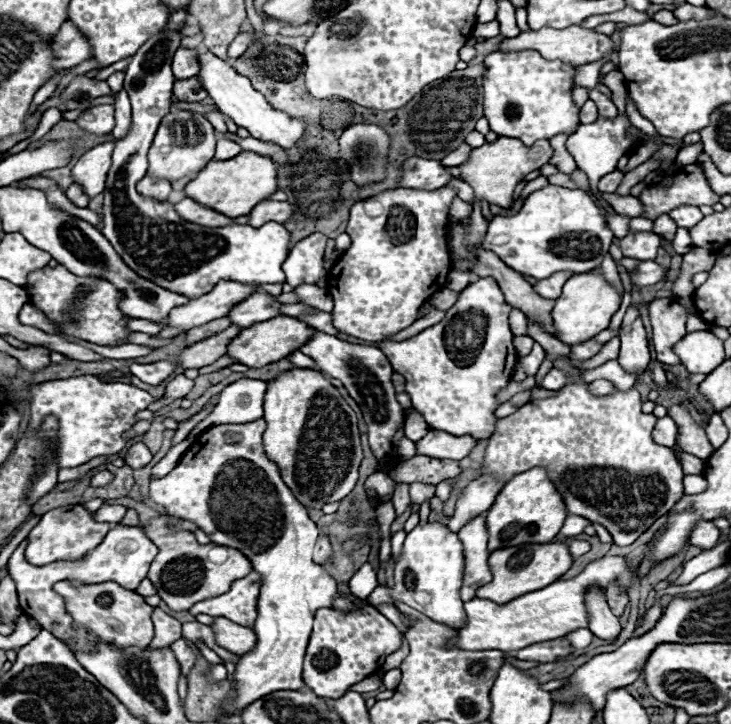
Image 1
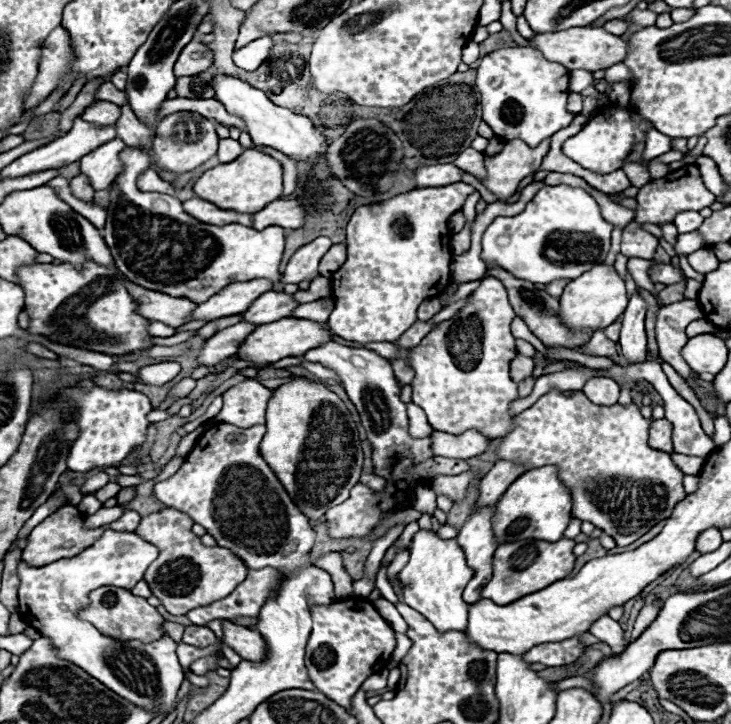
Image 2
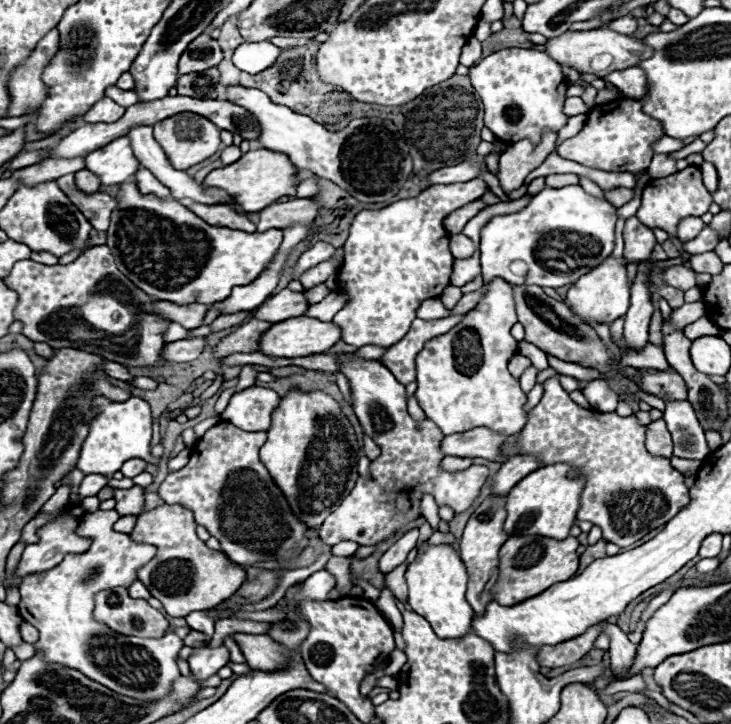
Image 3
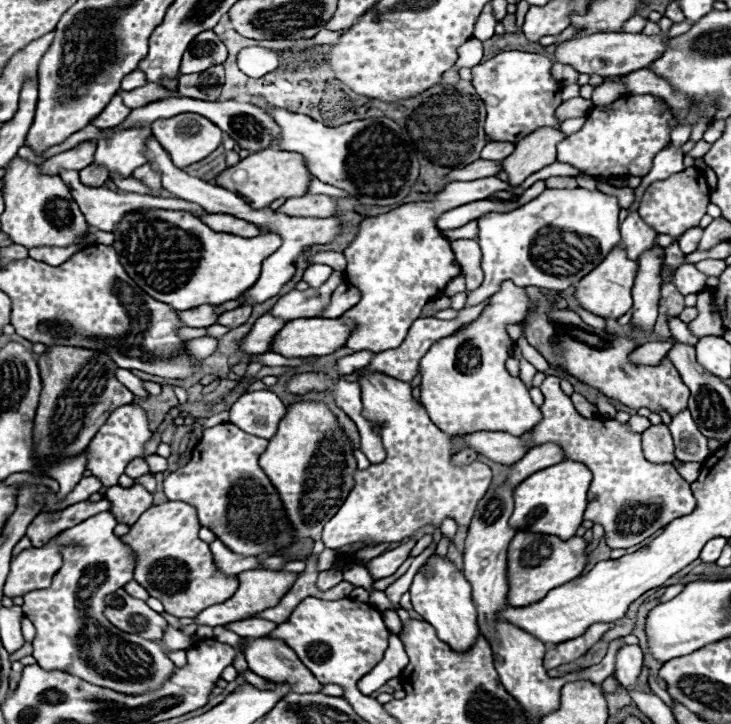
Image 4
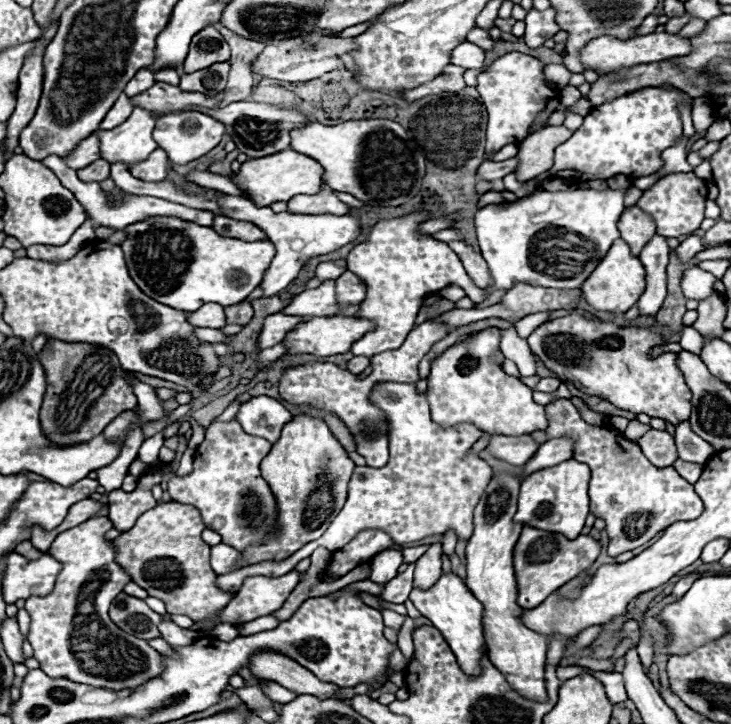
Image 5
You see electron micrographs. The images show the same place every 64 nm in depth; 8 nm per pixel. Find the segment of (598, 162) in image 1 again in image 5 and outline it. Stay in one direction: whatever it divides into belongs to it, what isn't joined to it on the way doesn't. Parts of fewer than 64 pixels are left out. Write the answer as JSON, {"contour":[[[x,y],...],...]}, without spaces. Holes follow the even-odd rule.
{"contour":[[[644,88],[596,106],[584,118],[584,124],[574,132],[574,136],[556,148],[550,174],[560,176],[562,170],[574,170],[578,172],[574,182],[586,182],[608,180],[618,174],[640,178],[658,172],[664,164],[662,152],[678,144],[682,138],[682,118],[678,110],[680,102],[688,102],[692,108],[694,98],[674,90]]]}

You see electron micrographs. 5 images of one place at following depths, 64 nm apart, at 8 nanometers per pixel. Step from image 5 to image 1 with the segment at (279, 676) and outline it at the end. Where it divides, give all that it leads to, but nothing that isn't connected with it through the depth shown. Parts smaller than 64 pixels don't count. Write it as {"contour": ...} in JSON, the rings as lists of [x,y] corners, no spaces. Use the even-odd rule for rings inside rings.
{"contour":[[[214,618],[212,630],[216,634],[216,642],[234,652],[234,654],[248,654],[256,646],[256,634],[254,630],[248,630],[246,626],[240,626],[236,622],[230,622],[228,618]]]}

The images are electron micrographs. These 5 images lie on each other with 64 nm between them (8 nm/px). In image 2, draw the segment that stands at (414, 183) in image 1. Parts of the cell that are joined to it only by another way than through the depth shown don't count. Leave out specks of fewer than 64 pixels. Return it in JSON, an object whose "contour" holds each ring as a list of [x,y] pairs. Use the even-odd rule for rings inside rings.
{"contour":[[[434,164],[434,166],[422,166],[416,170],[416,184],[420,188],[434,188],[444,184],[462,182],[464,170],[454,164]]]}

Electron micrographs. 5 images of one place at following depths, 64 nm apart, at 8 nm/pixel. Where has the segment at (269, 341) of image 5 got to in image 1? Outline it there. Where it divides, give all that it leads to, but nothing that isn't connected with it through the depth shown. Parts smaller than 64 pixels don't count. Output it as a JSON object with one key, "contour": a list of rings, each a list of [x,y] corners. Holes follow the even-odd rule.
{"contour":[[[230,326],[220,334],[214,334],[202,342],[192,344],[180,354],[178,364],[184,368],[204,368],[214,364],[218,358],[222,358],[228,350],[228,342],[242,332],[242,326]]]}

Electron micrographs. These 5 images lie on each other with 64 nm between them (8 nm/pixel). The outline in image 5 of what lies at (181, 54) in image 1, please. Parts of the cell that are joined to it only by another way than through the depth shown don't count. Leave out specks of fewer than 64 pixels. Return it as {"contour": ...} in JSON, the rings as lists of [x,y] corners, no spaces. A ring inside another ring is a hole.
{"contour":[[[206,26],[192,38],[182,70],[184,72],[204,70],[214,62],[226,62],[228,58],[230,58],[230,46],[220,34],[220,30],[216,26]]]}

